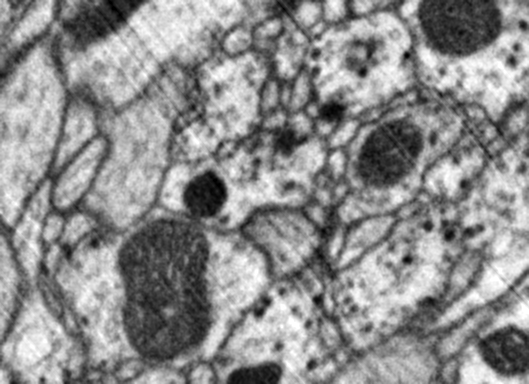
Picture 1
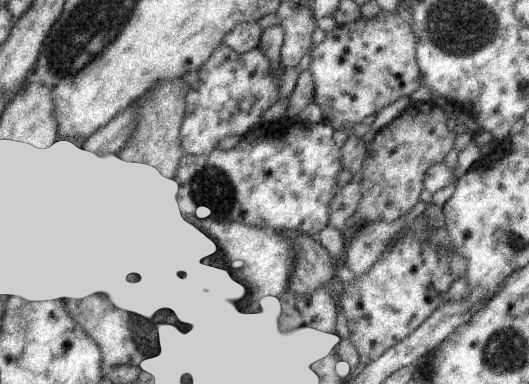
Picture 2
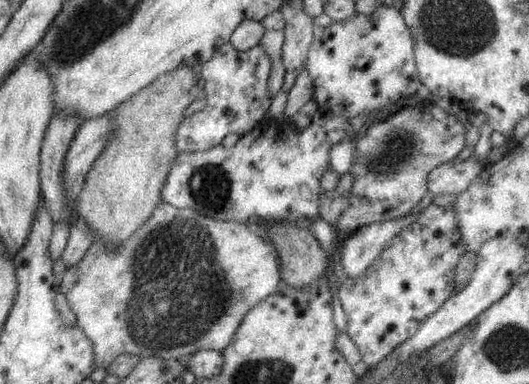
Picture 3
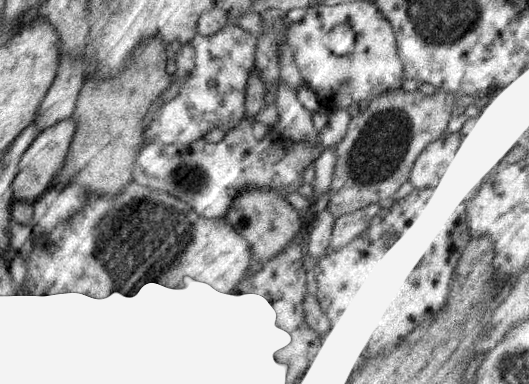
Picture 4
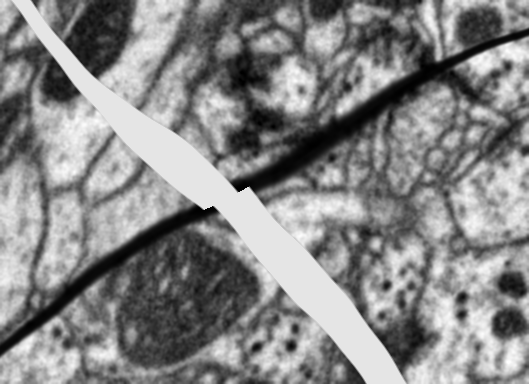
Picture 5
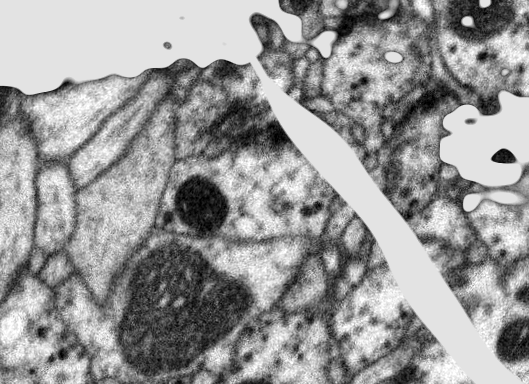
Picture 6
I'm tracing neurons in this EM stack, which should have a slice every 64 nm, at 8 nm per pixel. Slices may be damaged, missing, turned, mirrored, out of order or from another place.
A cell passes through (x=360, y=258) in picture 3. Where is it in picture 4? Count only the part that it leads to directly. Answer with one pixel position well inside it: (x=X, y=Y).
(x=347, y=227)

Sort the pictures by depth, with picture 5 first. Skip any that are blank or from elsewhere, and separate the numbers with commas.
5, 6, 2, 3, 1, 4

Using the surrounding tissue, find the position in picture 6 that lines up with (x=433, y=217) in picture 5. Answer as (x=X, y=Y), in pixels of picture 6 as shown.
(x=451, y=227)

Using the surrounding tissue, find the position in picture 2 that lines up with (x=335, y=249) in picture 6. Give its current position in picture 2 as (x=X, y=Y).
(x=343, y=243)

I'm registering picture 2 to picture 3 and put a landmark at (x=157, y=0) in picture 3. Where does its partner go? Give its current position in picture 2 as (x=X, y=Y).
(x=151, y=4)

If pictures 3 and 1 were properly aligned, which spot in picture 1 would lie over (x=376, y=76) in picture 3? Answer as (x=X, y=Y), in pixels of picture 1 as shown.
(x=379, y=78)

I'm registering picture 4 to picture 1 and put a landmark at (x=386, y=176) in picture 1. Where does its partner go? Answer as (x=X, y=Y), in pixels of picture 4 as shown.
(x=379, y=171)

